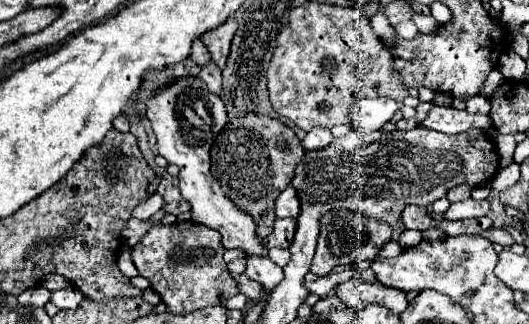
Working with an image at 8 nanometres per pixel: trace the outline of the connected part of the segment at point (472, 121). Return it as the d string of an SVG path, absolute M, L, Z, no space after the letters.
M436 106L422 126L440 130L444 134L458 134L472 128L494 132L494 124L488 114L470 114L468 110L458 110L454 106Z

